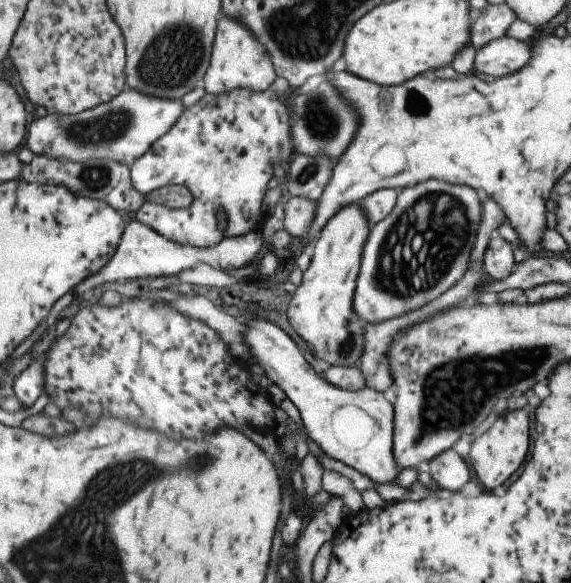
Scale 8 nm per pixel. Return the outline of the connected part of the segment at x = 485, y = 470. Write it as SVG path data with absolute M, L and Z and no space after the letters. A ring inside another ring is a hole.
M513 409L503 412L470 446L467 463L472 465L473 472L479 480L479 485L488 490L501 486L525 460L529 448L529 422L523 409Z

